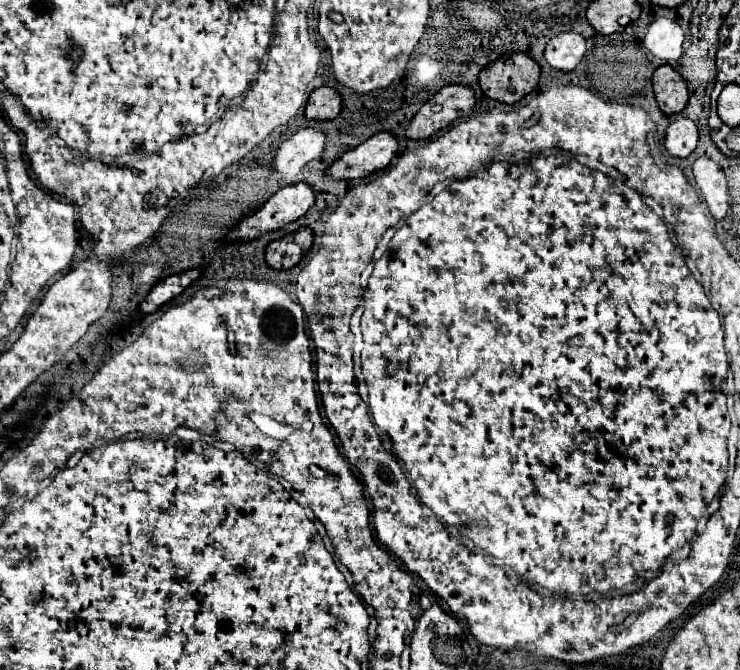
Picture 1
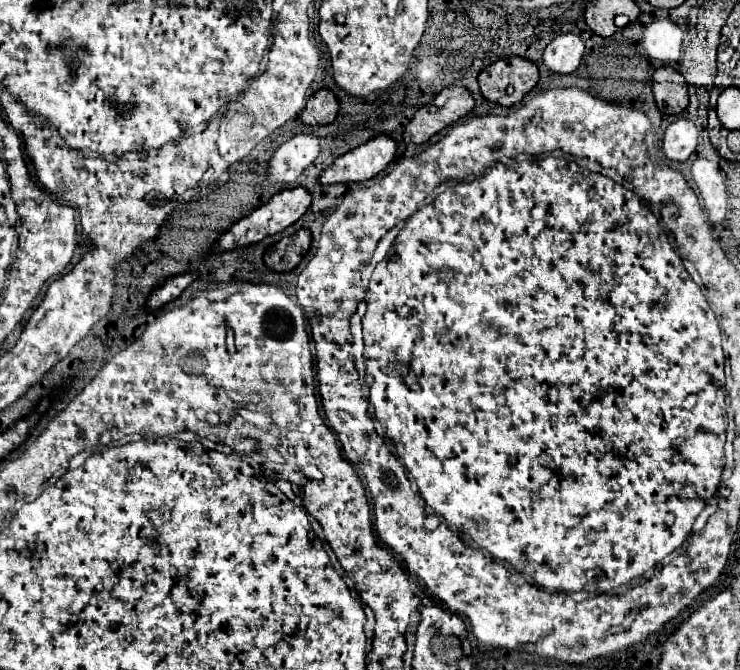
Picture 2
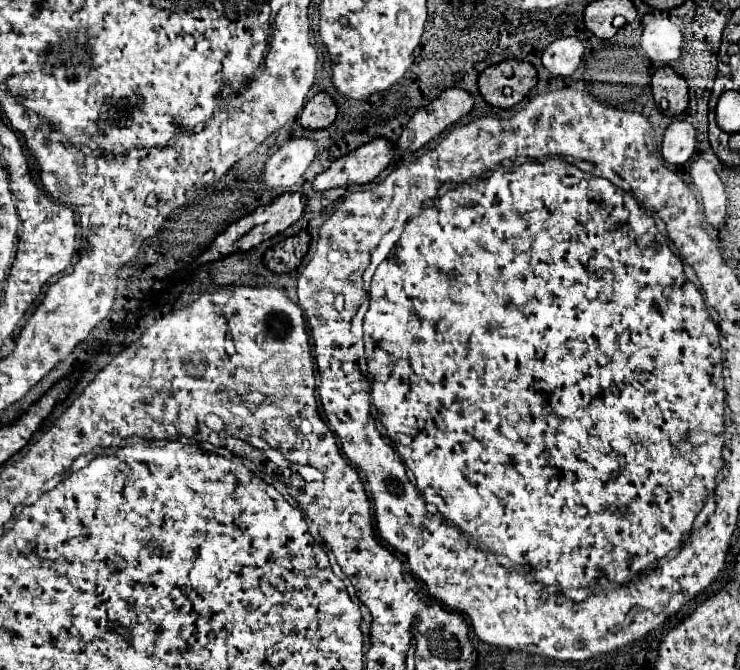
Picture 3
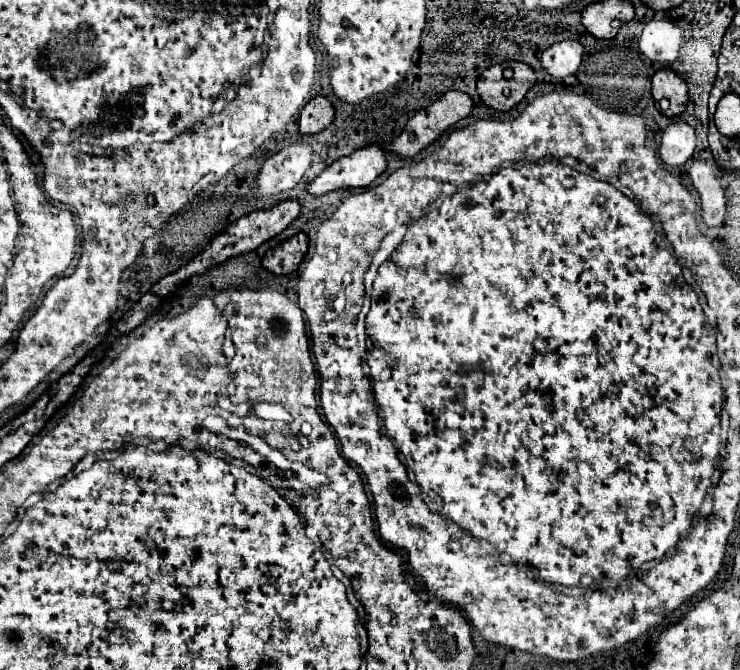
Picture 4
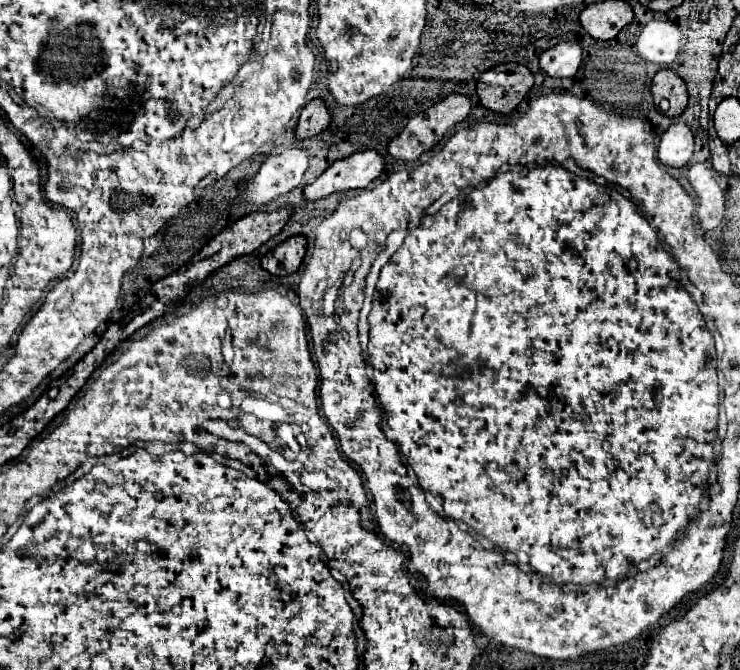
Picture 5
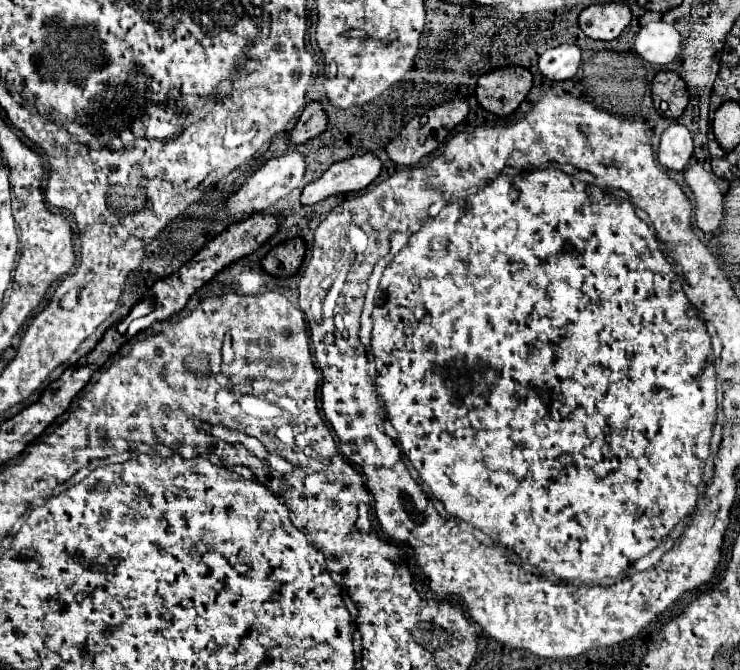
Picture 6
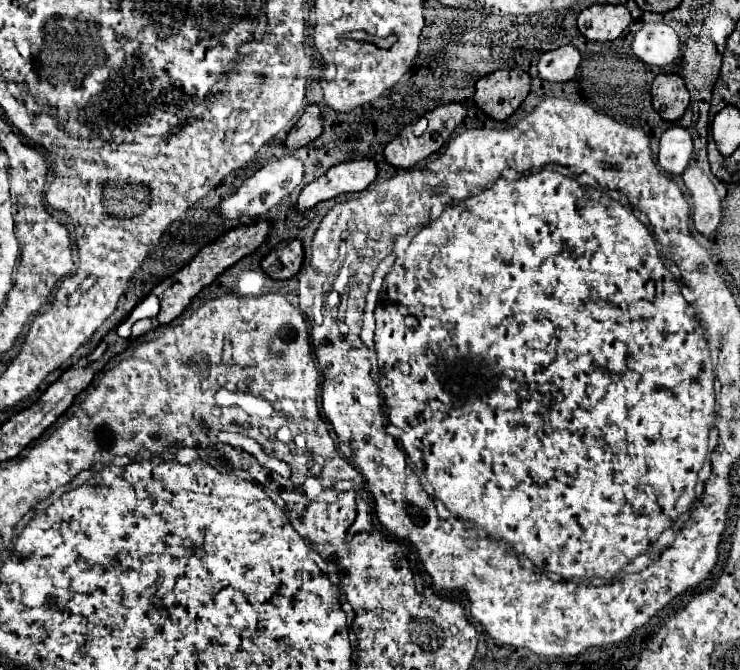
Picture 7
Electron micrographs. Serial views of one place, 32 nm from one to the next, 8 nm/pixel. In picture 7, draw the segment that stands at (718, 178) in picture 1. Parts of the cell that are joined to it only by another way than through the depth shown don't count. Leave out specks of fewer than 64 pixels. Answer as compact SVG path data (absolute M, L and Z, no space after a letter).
M696 164L688 166L682 174L684 184L688 186L694 198L694 226L702 234L712 234L722 218L720 196L712 180L704 174L704 170Z

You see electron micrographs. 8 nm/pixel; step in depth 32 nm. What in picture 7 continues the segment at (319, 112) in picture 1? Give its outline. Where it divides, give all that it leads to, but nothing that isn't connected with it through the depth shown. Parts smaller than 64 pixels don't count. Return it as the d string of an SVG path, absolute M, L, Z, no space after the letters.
M310 104L302 118L298 120L298 124L290 130L288 138L286 138L286 148L288 150L296 150L300 146L306 146L308 142L312 142L314 138L318 138L324 130L324 118L320 112L318 104Z

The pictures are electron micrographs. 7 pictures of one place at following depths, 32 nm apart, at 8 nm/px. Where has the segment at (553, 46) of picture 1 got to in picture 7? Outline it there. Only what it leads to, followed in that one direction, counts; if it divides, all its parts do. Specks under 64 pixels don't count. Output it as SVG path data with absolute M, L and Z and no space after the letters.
M572 44L548 50L538 60L540 78L548 82L572 80L578 72L578 66L580 66L580 52Z

